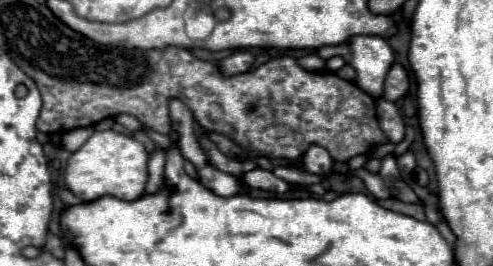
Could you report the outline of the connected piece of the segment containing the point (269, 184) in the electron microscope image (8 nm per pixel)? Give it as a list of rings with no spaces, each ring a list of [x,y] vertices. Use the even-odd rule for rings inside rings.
[[[255,169],[255,171],[249,171],[241,177],[249,187],[255,187],[255,189],[263,189],[263,191],[273,191],[273,193],[287,193],[293,189],[291,183],[275,177],[271,171],[265,171],[265,169]]]

